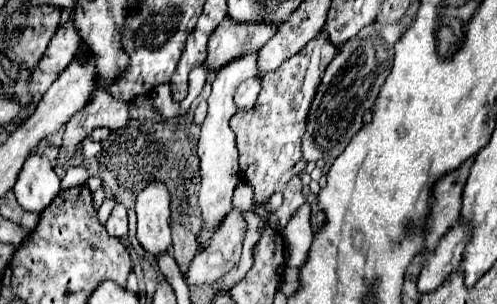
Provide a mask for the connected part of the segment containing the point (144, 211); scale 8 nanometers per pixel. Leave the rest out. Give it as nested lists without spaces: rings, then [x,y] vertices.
[[[164,181],[150,183],[136,197],[138,215],[138,241],[142,247],[156,255],[172,245],[170,235],[170,191]]]

